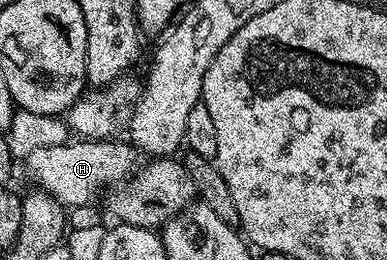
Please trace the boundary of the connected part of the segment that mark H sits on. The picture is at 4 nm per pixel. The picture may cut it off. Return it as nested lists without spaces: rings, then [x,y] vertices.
[[[114,138],[109,139],[84,139],[82,141],[69,141],[65,145],[52,145],[49,149],[37,149],[29,153],[25,161],[27,175],[32,179],[38,190],[52,195],[64,208],[80,207],[86,203],[95,203],[96,200],[108,189],[120,184],[125,179],[131,178],[136,170],[135,155],[137,151],[130,142],[115,143]]]

